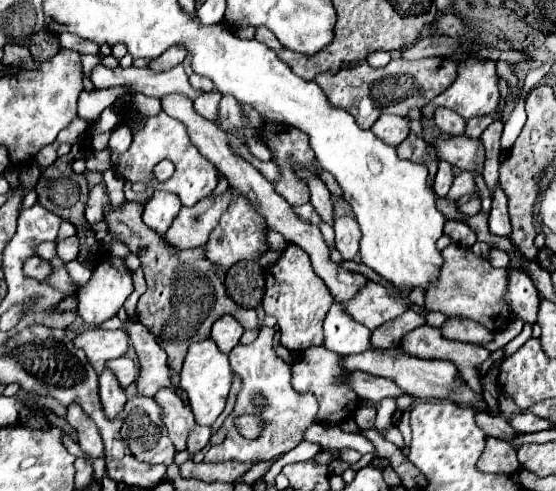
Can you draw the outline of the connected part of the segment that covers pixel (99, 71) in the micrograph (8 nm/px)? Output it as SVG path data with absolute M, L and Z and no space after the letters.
M97 64L93 70L91 70L91 82L95 84L95 88L111 88L111 86L129 86L131 88L131 94L137 94L137 92L143 92L145 96L155 96L155 98L163 98L163 96L167 96L167 94L173 94L173 92L179 92L179 94L187 94L189 98L197 98L199 94L203 94L203 92L199 92L199 90L193 90L191 88L191 84L189 84L189 78L187 78L187 74L185 74L185 70L183 70L183 64L177 64L175 68L171 68L171 70L167 70L167 72L153 72L153 70L149 70L149 68L121 68L121 66L117 66L117 68L107 68L107 66L103 66L103 64Z

